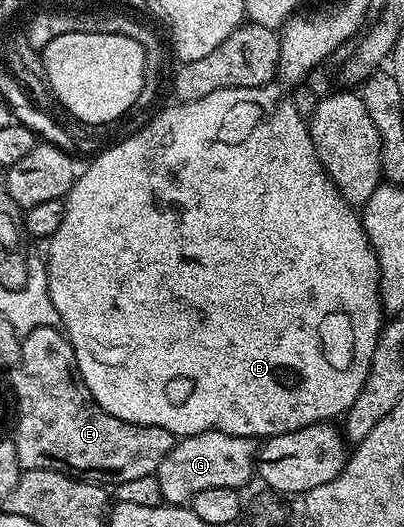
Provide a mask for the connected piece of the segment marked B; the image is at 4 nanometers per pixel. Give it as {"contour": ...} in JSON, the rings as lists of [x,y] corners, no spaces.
{"contour":[[[277,84],[266,86],[254,86],[253,88],[225,88],[217,92],[209,92],[209,96],[201,96],[201,100],[192,102],[179,102],[168,110],[163,110],[148,126],[140,128],[136,134],[128,136],[124,142],[108,148],[104,154],[99,154],[87,166],[87,171],[76,177],[73,188],[67,193],[63,207],[63,219],[61,228],[53,232],[53,236],[46,243],[47,258],[47,284],[49,296],[53,300],[53,308],[57,308],[62,329],[71,341],[71,347],[75,353],[75,359],[79,365],[79,375],[83,383],[89,388],[89,392],[95,397],[95,402],[106,414],[117,416],[117,420],[132,422],[138,426],[156,426],[165,428],[170,434],[186,436],[188,434],[200,434],[210,430],[220,430],[231,434],[235,438],[250,438],[252,440],[266,440],[284,434],[285,432],[297,432],[306,426],[312,426],[318,422],[331,422],[335,417],[346,415],[350,410],[353,400],[357,400],[357,392],[365,384],[369,376],[369,368],[373,360],[375,345],[379,343],[379,331],[385,322],[385,311],[379,301],[379,261],[373,252],[371,242],[363,231],[363,223],[356,207],[350,206],[340,196],[338,188],[323,170],[319,157],[315,151],[315,141],[311,138],[308,123],[297,114],[294,100],[291,96],[285,96],[284,89]]]}

